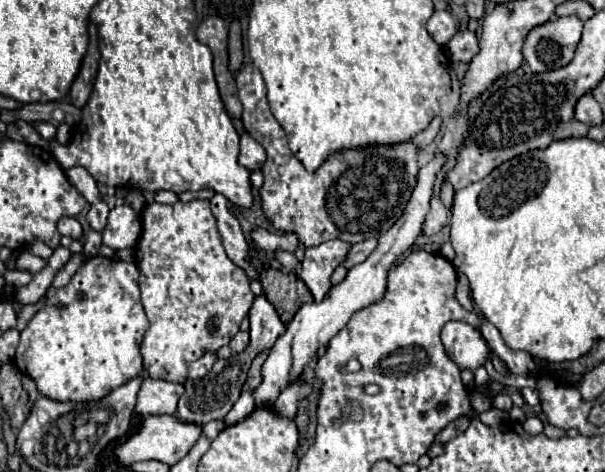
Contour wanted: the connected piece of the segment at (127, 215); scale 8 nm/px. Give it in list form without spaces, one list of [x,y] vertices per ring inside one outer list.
[[[125,202],[117,204],[109,212],[107,228],[103,230],[103,244],[113,250],[131,248],[141,236],[141,216]]]

